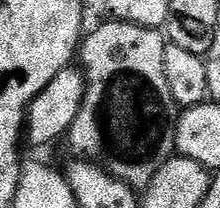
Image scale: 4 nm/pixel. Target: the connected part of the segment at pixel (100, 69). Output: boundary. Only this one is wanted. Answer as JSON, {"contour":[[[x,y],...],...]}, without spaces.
{"contour":[[[112,19],[106,23],[92,32],[90,29],[82,41],[81,68],[87,92],[65,140],[71,143],[76,157],[98,164],[110,176],[115,176],[133,189],[146,190],[149,182],[153,182],[153,174],[157,174],[157,170],[161,170],[161,166],[176,155],[175,131],[180,109],[173,102],[169,86],[165,83],[165,36],[157,28],[142,28]]]}

